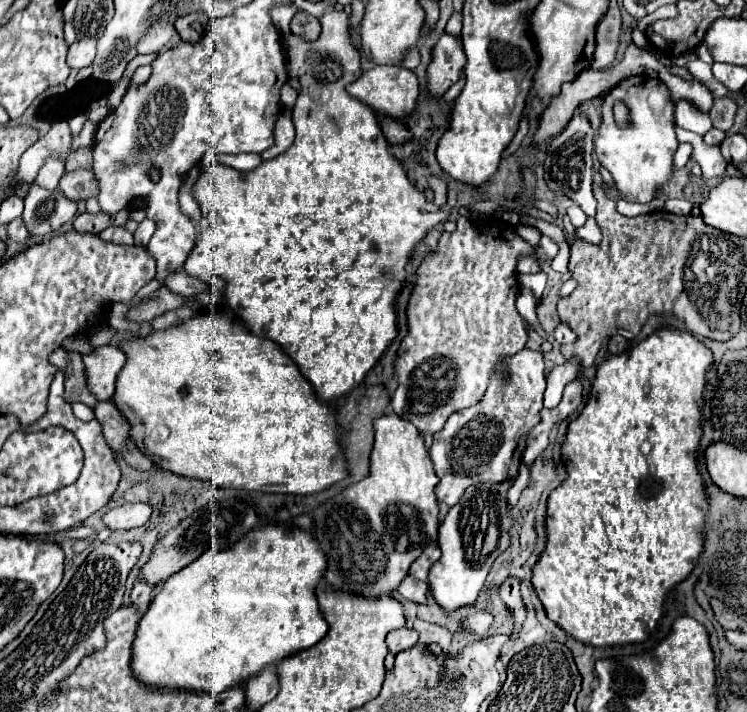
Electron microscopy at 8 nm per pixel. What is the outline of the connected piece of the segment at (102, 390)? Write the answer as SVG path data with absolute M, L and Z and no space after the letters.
M99 346L91 354L83 354L87 388L97 400L111 400L115 394L115 380L125 366L127 356L115 346Z

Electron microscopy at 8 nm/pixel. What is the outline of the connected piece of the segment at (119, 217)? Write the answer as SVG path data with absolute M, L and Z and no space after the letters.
M99 212L97 214L81 214L75 218L73 222L73 228L77 232L89 232L89 234L99 234L101 230L105 230L107 226L125 226L125 222L129 220L129 214L131 212L117 212L117 214L105 214L105 212Z

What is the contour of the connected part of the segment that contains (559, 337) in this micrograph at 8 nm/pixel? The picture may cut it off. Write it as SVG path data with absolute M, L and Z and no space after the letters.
M563 322L556 327L554 337L559 344L573 344L577 341L577 335Z

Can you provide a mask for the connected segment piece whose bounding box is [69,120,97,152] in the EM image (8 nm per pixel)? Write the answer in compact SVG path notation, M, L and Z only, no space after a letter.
M87 120L83 124L83 130L77 136L73 136L73 142L71 142L69 152L75 152L75 150L79 150L83 146L91 146L93 140L95 140L95 132L97 132L97 124L91 122L91 120Z

